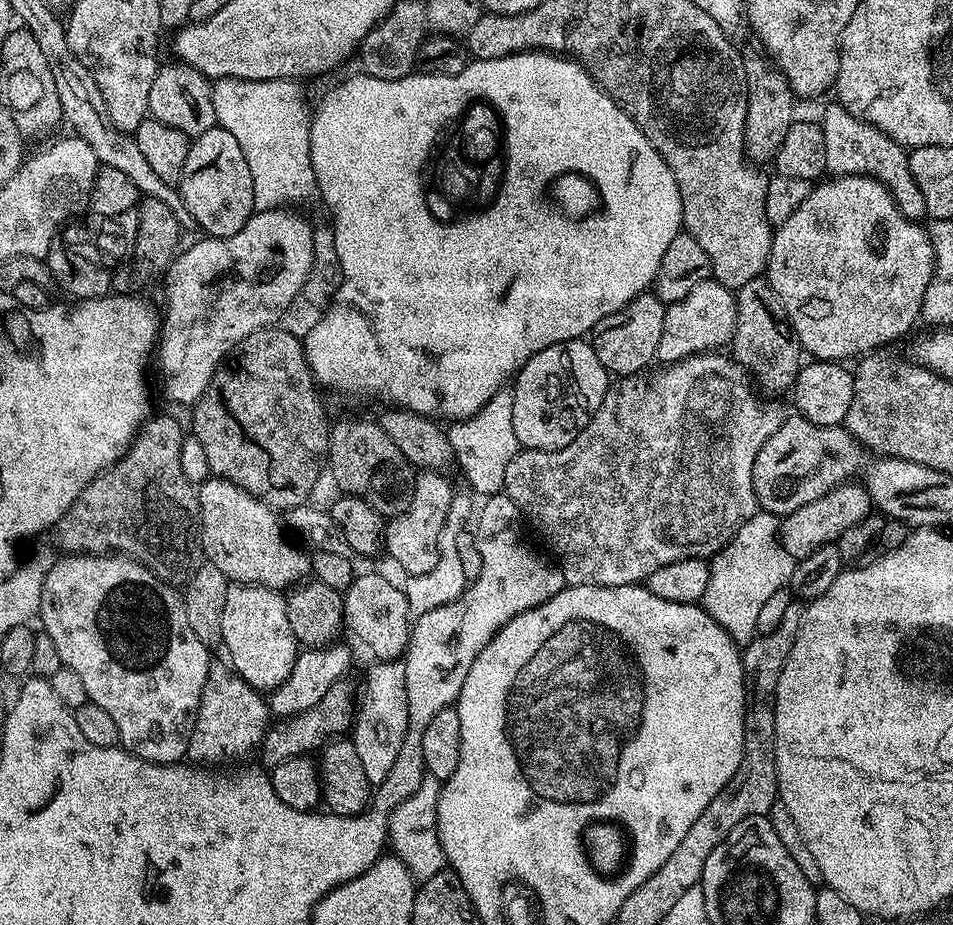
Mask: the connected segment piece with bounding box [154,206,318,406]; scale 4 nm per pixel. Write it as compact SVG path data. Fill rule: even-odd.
M285 206L283 208L266 208L263 210L257 210L252 213L252 216L248 221L246 222L246 226L242 226L242 230L238 230L238 234L234 234L233 236L208 236L207 238L200 238L204 240L200 240L197 242L197 244L192 244L183 249L173 259L170 267L167 269L166 272L166 281L168 280L168 293L164 296L164 316L162 312L162 319L159 321L158 324L158 343L154 349L154 368L157 368L158 371L160 371L160 380L162 383L164 383L164 392L166 395L169 396L170 399L173 400L176 404L188 404L187 406L195 405L196 401L201 400L204 397L205 390L208 389L209 382L212 381L212 375L216 372L216 369L220 367L221 364L225 363L226 357L229 354L235 353L237 349L239 349L241 342L244 341L250 334L254 334L256 331L258 331L259 328L270 328L273 327L277 323L276 320L279 318L280 315L283 314L284 311L287 310L288 307L291 306L292 303L295 302L296 296L297 300L298 297L303 293L304 291L304 283L306 282L306 278L308 275L312 273L314 270L314 261L317 259L318 253L316 253L316 244L314 241L312 241L312 228L310 225L307 224L306 221L303 220L302 217L299 216L298 213L296 213L296 210L293 210L291 207Z

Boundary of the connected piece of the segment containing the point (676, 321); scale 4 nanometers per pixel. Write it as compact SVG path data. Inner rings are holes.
M703 280L694 286L694 290L690 290L690 294L686 294L686 298L682 298L678 302L669 304L666 307L666 326L662 326L662 342L658 342L658 354L656 360L661 365L676 364L680 360L687 360L689 356L697 354L708 354L713 350L720 348L729 343L732 335L736 330L736 298L733 289L722 286L717 280Z

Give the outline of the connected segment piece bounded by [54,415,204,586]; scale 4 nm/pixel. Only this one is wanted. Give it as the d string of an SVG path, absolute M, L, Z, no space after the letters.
M154 416L139 425L124 455L82 489L76 501L56 523L54 535L60 543L61 553L128 556L129 559L144 564L164 583L184 586L196 573L204 556L204 547L200 541L200 497L186 474L182 474L185 425L183 428L172 416Z

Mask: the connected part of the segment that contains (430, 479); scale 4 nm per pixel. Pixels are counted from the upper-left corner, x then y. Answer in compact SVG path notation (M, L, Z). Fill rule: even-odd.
M420 470L415 473L412 498L399 516L387 521L384 529L384 548L392 560L408 576L425 576L436 568L442 559L440 535L446 532L448 511L452 505L454 489L448 480L436 470Z

